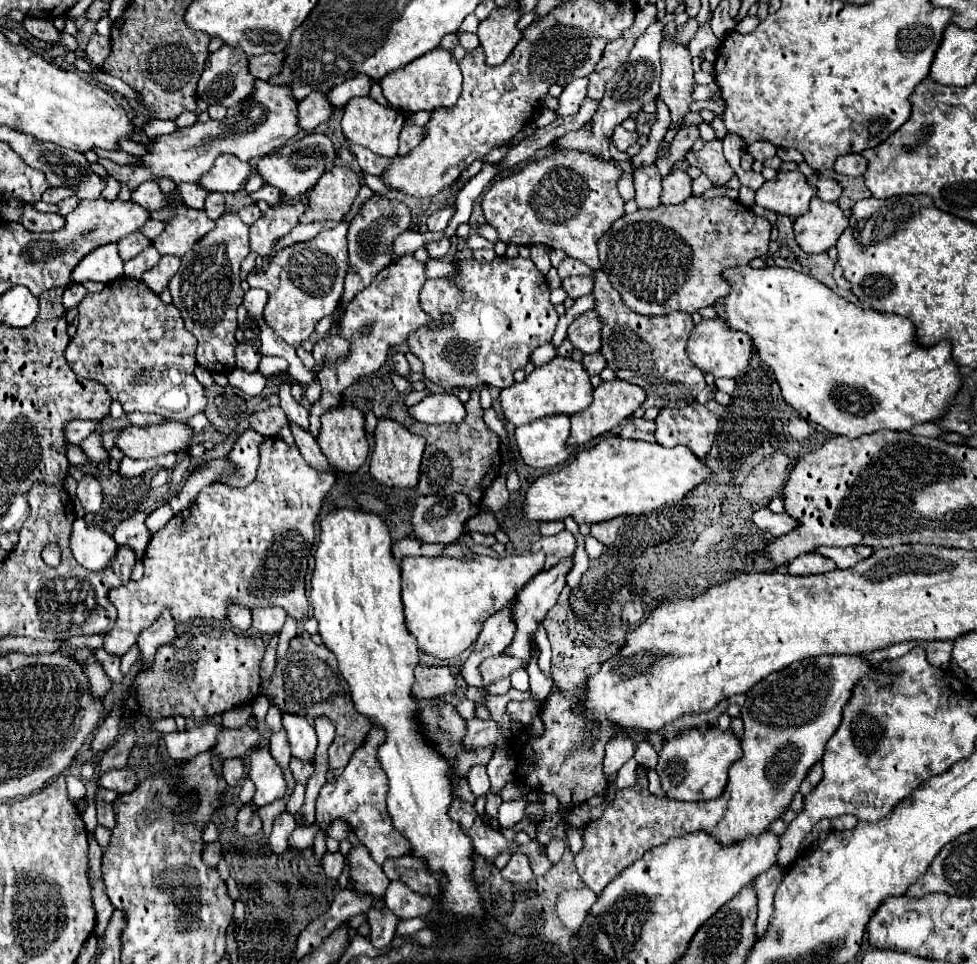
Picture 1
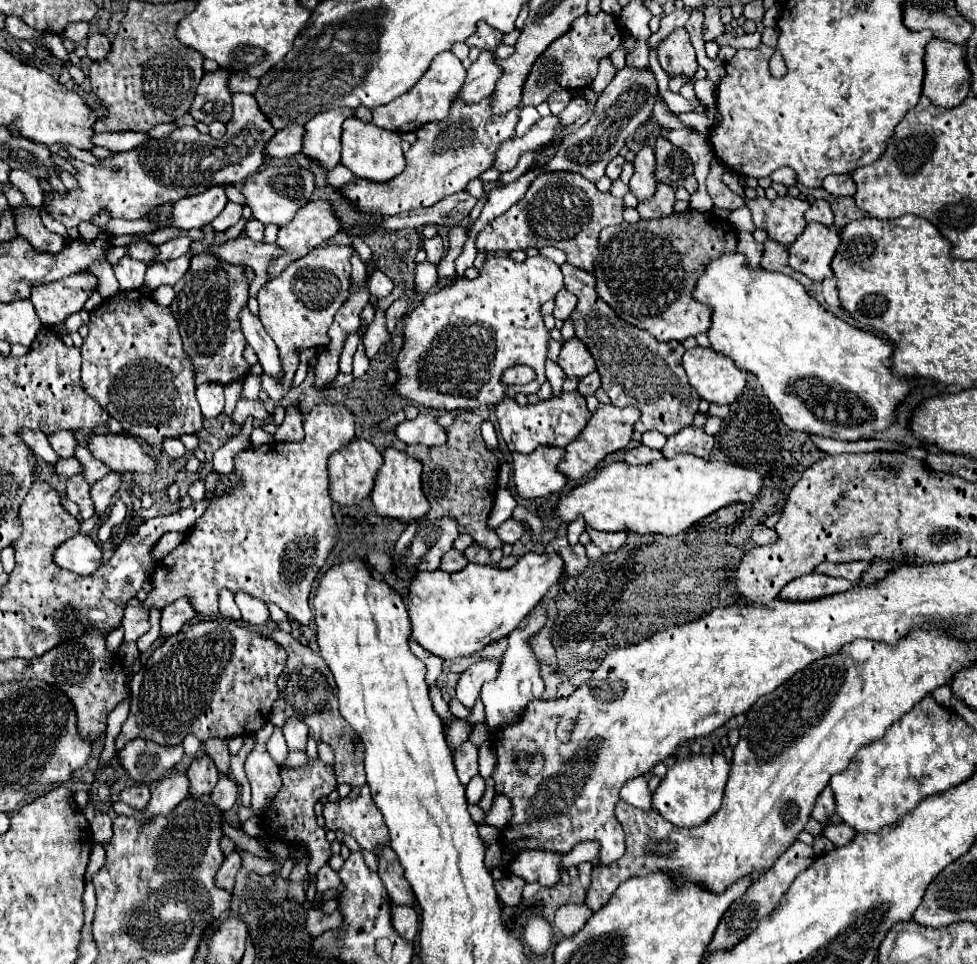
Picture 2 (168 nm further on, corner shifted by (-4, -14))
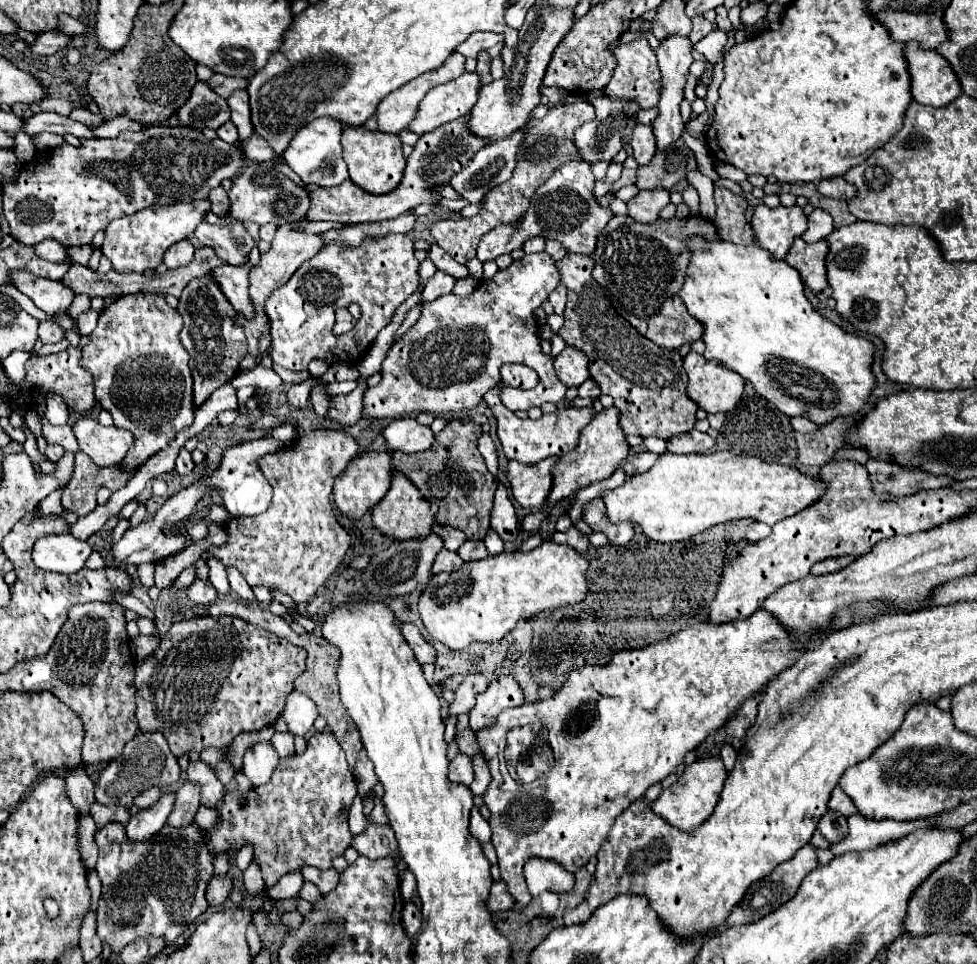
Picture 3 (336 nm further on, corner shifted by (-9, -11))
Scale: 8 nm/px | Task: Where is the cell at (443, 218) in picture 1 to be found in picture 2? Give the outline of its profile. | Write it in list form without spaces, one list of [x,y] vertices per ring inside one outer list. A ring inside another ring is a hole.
[[[434,236],[432,240],[426,240],[424,244],[422,244],[422,248],[426,250],[426,254],[428,254],[428,262],[432,262],[432,264],[440,264],[440,260],[442,260],[442,256],[444,256],[444,244],[442,244],[442,238],[440,236]]]

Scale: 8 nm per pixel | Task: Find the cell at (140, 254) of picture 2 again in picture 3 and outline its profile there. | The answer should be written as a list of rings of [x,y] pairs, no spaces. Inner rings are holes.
[[[191,201],[191,203],[173,203],[167,207],[149,207],[145,211],[139,211],[137,215],[121,217],[109,223],[105,229],[105,241],[103,241],[103,255],[111,259],[113,269],[117,273],[143,273],[145,269],[153,269],[163,263],[165,251],[187,237],[193,235],[195,227],[205,219],[205,215],[211,211],[211,201]]]

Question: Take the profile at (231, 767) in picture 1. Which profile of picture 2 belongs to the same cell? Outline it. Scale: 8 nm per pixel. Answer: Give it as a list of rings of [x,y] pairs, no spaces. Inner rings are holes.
[[[220,776],[216,788],[210,794],[210,798],[218,806],[218,810],[222,810],[222,812],[230,810],[236,804],[236,800],[238,800],[238,786],[236,786],[236,782],[230,780],[228,776]]]

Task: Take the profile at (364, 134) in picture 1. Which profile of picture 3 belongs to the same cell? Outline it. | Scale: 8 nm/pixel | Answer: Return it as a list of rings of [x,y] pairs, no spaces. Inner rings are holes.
[[[345,127],[341,135],[341,145],[343,145],[343,161],[349,167],[349,177],[353,183],[377,195],[393,191],[399,185],[405,169],[405,157],[401,151],[403,143],[399,135],[369,131],[365,127]]]

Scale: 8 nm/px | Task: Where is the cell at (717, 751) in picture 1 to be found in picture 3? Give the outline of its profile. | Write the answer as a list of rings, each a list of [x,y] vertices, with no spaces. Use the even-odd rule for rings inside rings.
[[[719,757],[697,759],[697,761],[693,761],[691,765],[685,767],[685,771],[677,779],[677,783],[673,783],[669,789],[663,789],[663,793],[651,805],[651,809],[681,831],[697,829],[713,813],[713,809],[719,801],[719,795],[723,791],[725,779],[727,779],[727,769],[725,769],[725,765]]]

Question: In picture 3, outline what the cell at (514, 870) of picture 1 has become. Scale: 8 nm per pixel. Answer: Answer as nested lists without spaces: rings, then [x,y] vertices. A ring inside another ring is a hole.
[[[495,881],[489,895],[489,911],[509,911],[515,905],[515,897],[507,891],[507,885],[503,881]]]

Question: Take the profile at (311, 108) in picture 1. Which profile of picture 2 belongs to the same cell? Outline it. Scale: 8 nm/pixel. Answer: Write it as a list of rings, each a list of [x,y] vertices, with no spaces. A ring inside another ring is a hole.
[[[288,124],[284,130],[276,132],[268,146],[264,148],[264,154],[268,158],[288,158],[302,150],[302,134],[304,128],[298,124]]]

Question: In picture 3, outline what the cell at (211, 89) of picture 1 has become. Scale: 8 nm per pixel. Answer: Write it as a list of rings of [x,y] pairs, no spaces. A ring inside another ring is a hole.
[[[199,81],[191,91],[189,101],[181,107],[181,111],[177,111],[177,117],[181,125],[187,127],[217,129],[229,121],[231,109],[227,105],[227,99],[213,93],[205,81]]]

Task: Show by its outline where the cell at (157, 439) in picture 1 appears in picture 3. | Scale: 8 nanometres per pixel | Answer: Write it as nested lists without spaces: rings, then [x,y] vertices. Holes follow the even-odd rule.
[[[81,417],[73,425],[79,449],[87,453],[95,465],[113,467],[119,465],[133,445],[133,433],[119,427],[103,427],[93,417]]]

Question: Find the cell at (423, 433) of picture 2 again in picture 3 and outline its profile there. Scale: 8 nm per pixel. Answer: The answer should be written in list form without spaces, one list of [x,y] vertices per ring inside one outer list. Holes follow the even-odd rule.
[[[401,417],[391,421],[383,429],[385,441],[393,451],[405,451],[405,453],[419,453],[427,451],[435,443],[435,435],[431,427],[419,425],[413,417]]]

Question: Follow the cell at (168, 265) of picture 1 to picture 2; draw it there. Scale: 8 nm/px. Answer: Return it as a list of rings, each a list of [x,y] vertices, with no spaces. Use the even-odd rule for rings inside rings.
[[[192,252],[172,260],[172,262],[156,262],[156,264],[150,264],[148,270],[146,270],[146,284],[150,290],[156,290],[158,286],[162,284],[176,284],[188,270],[190,266],[190,258],[192,258]]]

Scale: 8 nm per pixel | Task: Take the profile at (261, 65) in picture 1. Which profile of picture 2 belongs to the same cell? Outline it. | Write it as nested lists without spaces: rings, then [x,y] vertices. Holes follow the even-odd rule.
[[[230,74],[228,78],[228,88],[232,88],[234,92],[246,92],[246,94],[254,94],[258,90],[258,78],[252,78],[248,74]]]

